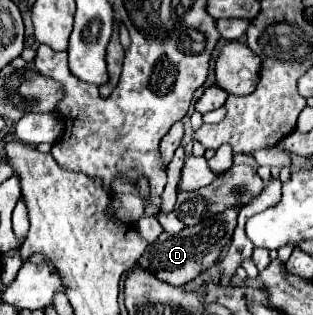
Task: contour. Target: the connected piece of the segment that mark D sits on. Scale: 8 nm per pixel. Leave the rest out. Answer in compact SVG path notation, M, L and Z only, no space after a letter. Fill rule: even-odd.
M235 208L225 210L223 214L217 214L215 218L209 218L197 226L187 226L179 234L163 232L151 246L147 246L145 254L139 258L137 264L143 266L145 270L153 272L159 280L163 280L171 286L183 286L183 284L191 282L203 270L211 268L219 260L223 246L227 246L233 236L233 230L237 224L237 212L239 210L235 210Z

